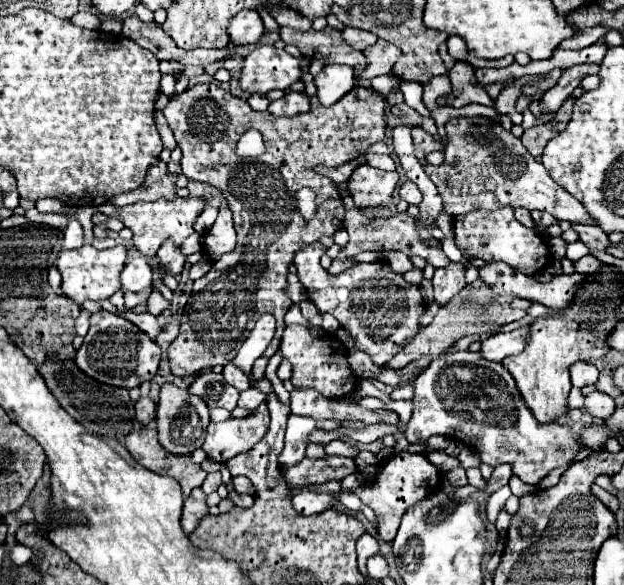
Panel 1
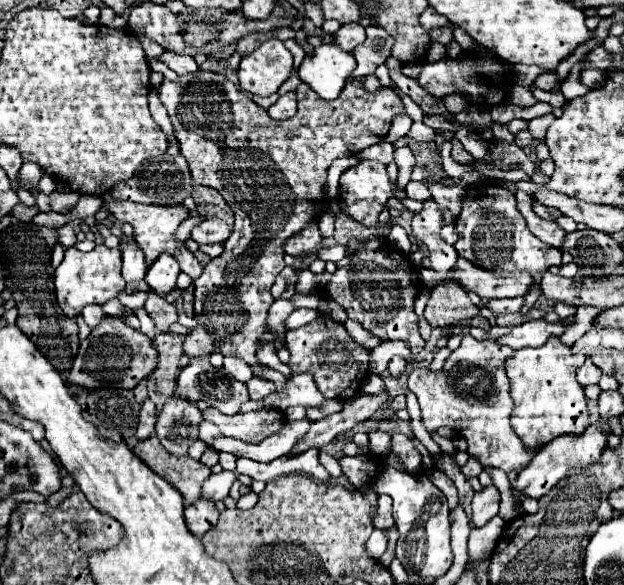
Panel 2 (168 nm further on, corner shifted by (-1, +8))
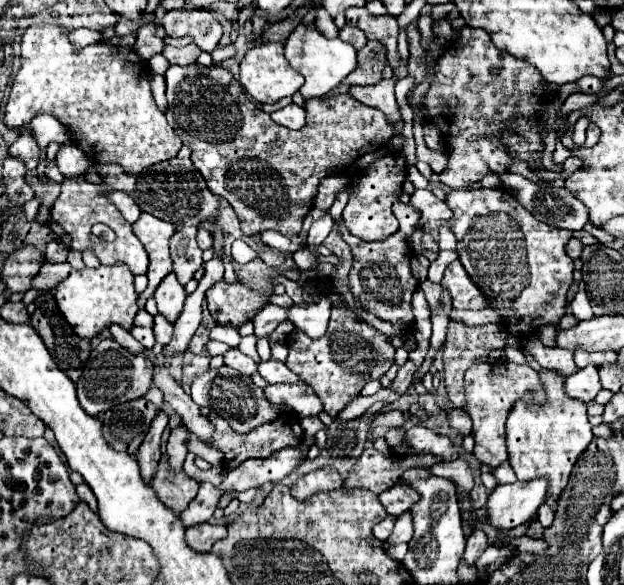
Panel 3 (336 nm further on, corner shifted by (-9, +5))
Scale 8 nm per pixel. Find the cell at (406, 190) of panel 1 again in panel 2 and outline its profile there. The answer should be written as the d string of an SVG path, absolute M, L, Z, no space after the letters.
M410 181L406 185L406 193L410 199L416 199L416 201L426 201L426 199L432 199L428 187L424 183L416 183L416 181Z

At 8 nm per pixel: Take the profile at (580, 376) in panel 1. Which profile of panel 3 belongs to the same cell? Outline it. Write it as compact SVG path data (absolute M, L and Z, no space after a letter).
M596 366L580 368L566 378L566 394L570 394L572 398L582 398L584 402L590 402L596 398L600 390L602 384Z

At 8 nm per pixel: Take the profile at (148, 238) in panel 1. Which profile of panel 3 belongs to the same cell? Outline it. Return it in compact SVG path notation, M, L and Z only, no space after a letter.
M142 212L140 218L132 224L132 228L134 228L134 234L138 236L138 240L144 244L148 258L150 258L148 288L138 298L138 306L144 308L144 302L154 294L154 290L158 288L162 278L172 272L172 258L170 258L168 244L176 232L176 226L172 226L170 222L164 222L156 216L150 216L148 212Z

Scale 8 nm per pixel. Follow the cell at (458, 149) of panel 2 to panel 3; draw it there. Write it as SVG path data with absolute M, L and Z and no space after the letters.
M504 172L504 174L498 174L498 176L502 180L502 186L506 186L518 198L518 202L522 202L522 206L526 206L526 210L530 210L538 220L542 220L550 226L566 228L566 230L582 230L582 226L588 222L586 206L582 202L578 202L568 190L554 188L550 184L534 184L520 174Z

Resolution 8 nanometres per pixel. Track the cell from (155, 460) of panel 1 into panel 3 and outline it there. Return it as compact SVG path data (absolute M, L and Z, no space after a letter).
M166 429L161 436L162 456L158 462L158 470L152 478L152 486L158 494L158 498L162 498L162 502L166 502L166 506L170 506L176 514L180 514L196 498L200 484L196 480L192 480L184 470L174 470L168 464L166 443L169 435L170 430Z

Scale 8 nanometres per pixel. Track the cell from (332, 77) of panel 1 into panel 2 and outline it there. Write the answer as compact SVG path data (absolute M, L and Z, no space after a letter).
M322 43L312 55L304 57L296 73L300 81L308 83L322 99L336 99L354 69L356 61L352 53L342 51L336 43Z

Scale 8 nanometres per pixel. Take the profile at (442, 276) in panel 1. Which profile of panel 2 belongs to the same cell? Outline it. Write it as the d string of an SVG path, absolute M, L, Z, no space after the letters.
M448 281L432 291L424 317L430 323L430 327L450 329L458 325L462 319L478 317L478 309L476 305L472 305L466 291L458 283Z

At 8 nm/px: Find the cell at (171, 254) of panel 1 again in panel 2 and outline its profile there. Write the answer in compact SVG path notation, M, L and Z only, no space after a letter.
M160 255L156 259L156 263L148 269L144 281L148 283L150 291L166 297L168 293L172 293L176 289L176 277L178 275L180 275L180 267L178 267L176 259L170 255Z

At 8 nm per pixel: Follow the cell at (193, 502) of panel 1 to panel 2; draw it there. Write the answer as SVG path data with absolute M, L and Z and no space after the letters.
M198 499L196 503L188 505L184 509L184 521L192 535L202 537L206 531L210 531L218 523L218 511L214 507L214 501Z

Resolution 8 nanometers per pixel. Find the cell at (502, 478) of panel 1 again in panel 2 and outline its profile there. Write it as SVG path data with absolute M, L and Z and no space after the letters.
M494 485L486 487L482 493L476 493L472 499L472 525L484 527L492 517L496 517L498 503L500 503L500 493Z

